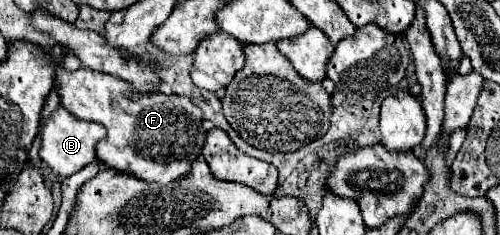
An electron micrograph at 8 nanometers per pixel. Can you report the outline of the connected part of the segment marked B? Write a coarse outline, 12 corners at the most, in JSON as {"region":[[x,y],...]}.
{"region":[[57,107],[41,127],[39,157],[61,177],[95,161],[99,123]]}

